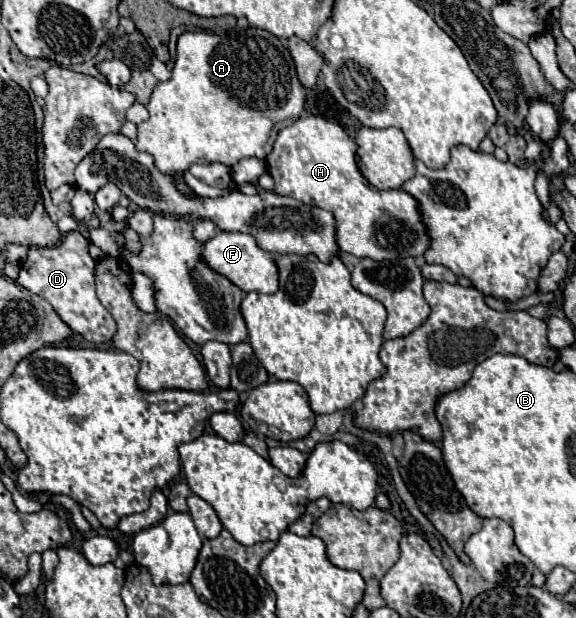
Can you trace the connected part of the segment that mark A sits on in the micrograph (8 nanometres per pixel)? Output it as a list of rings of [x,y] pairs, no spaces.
[[[248,27],[224,37],[204,31],[186,31],[178,37],[176,63],[170,81],[158,83],[152,91],[148,103],[150,117],[138,125],[136,149],[150,153],[156,161],[156,167],[174,175],[180,191],[190,195],[192,189],[180,179],[180,171],[188,169],[192,163],[206,165],[220,161],[232,167],[246,157],[264,159],[268,151],[272,151],[276,140],[274,133],[278,133],[279,129],[275,129],[275,126],[284,128],[292,125],[300,117],[304,105],[304,85],[296,75],[296,65],[284,39],[258,27]]]

